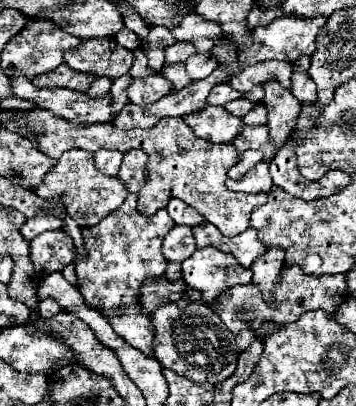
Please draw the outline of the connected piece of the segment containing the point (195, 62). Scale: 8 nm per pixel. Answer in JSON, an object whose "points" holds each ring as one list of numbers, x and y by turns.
{"points":[[194,54,192,58,186,60,186,74,192,80,202,80,210,76,216,68,218,68,218,62,210,54]]}

